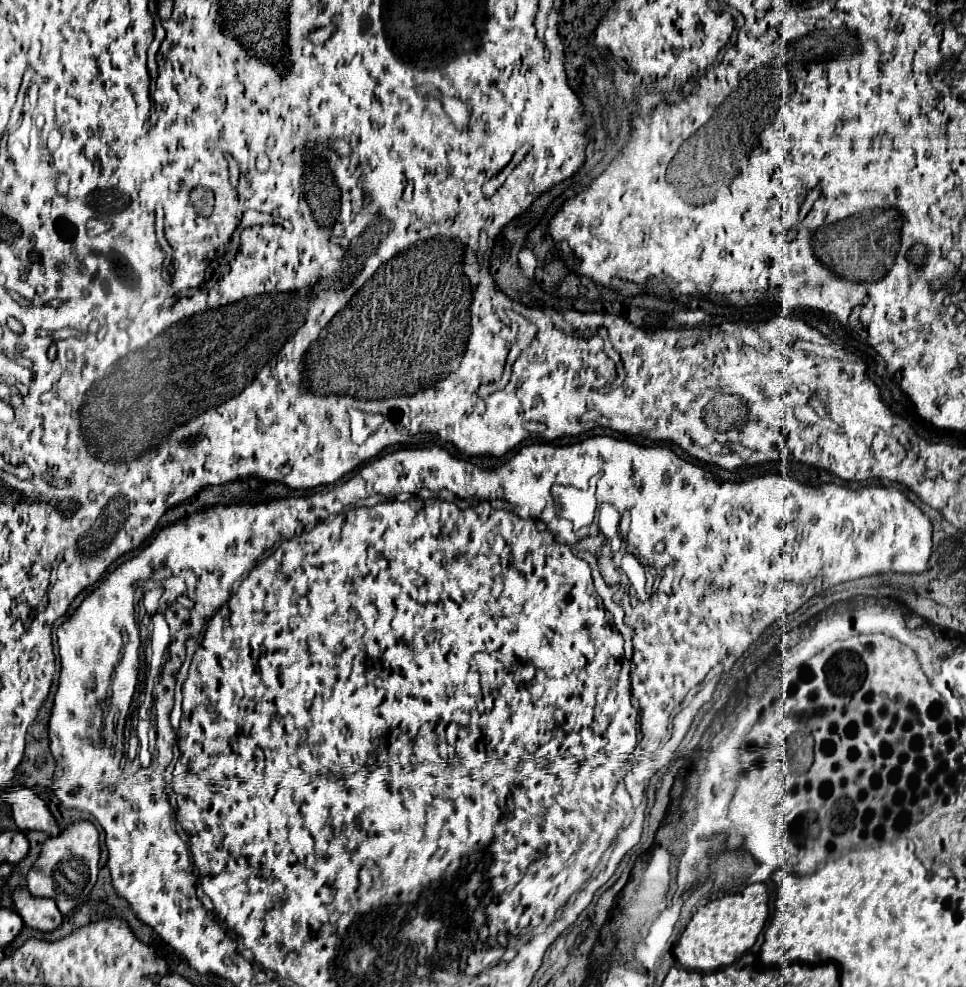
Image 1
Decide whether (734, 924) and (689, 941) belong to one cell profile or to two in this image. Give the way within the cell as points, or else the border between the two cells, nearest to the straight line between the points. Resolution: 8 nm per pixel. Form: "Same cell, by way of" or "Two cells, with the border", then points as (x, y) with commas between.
Same cell, by way of (720, 924)

